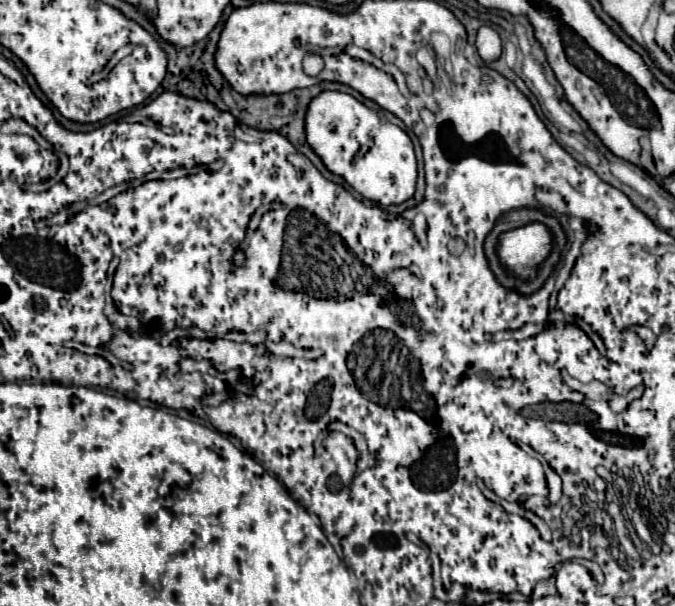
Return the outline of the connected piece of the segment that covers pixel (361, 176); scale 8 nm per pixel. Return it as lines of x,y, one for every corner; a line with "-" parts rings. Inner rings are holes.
325,90
317,94
305,114
307,144
325,168
341,178
361,196
389,206
401,204
415,192
417,160
411,138
395,124
383,122
379,114
345,92

